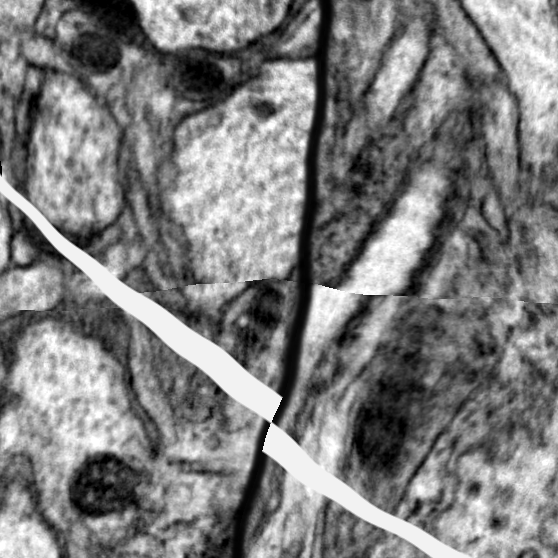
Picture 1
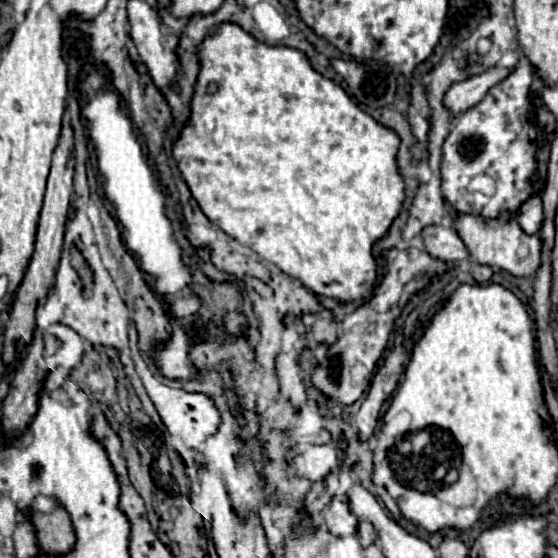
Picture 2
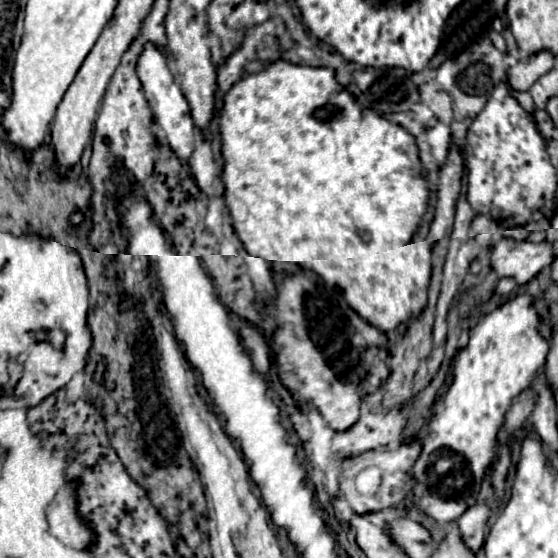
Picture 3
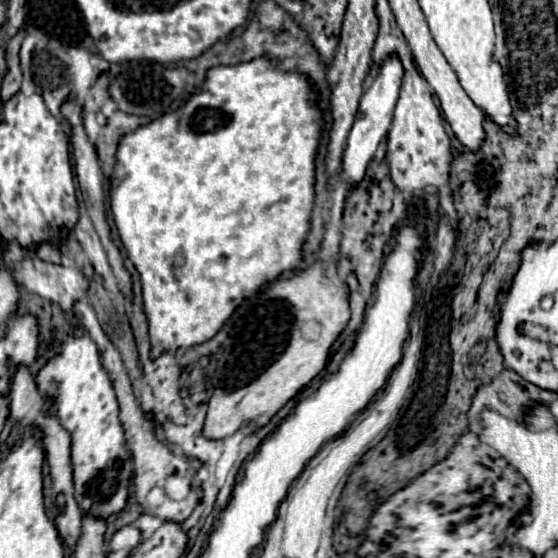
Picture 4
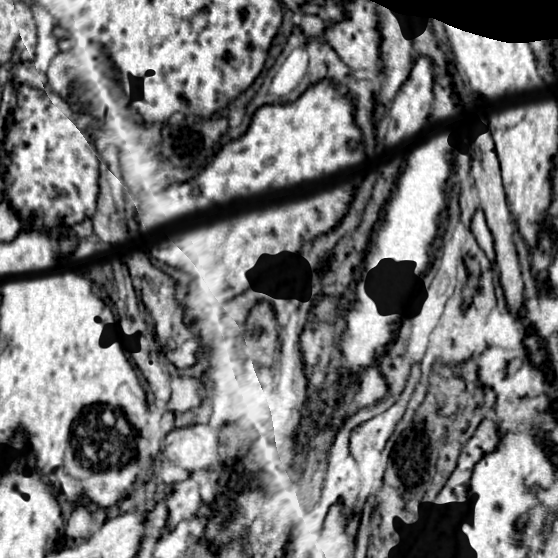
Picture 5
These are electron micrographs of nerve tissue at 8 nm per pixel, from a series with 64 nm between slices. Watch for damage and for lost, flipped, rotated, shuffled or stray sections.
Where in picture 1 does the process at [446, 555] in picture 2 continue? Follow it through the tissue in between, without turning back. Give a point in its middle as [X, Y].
[78, 540]

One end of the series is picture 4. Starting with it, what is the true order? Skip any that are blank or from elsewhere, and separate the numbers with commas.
4, 3, 1, 5, 2

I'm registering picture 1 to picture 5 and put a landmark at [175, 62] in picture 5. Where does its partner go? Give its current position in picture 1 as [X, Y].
[196, 0]

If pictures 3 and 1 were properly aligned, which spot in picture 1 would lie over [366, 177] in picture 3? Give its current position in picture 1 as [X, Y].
[216, 176]

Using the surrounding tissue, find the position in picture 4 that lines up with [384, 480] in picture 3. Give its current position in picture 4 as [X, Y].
[166, 484]

